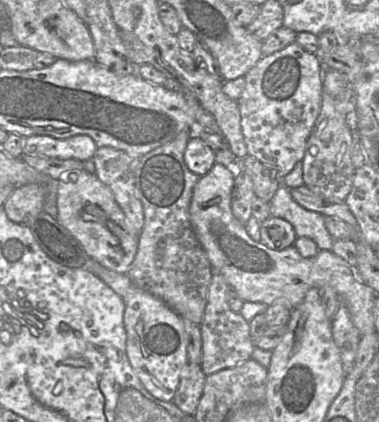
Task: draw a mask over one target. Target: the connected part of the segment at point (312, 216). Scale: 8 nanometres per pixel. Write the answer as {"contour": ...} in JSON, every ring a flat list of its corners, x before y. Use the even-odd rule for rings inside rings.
{"contour":[[281,183,270,205,270,217,282,218,294,228,297,238,312,239,320,250,331,250,334,239,330,235,325,216,300,206,291,196,290,188]]}

